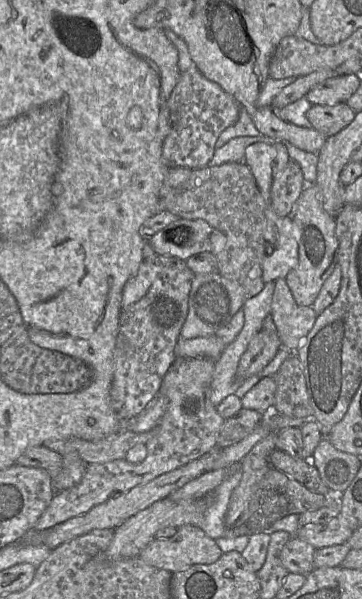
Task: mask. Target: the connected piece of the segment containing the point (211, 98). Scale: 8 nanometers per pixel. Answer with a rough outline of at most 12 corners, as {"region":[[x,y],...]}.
{"region":[[196,66],[168,99],[168,166],[195,170],[240,105]]}

